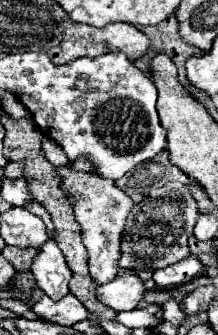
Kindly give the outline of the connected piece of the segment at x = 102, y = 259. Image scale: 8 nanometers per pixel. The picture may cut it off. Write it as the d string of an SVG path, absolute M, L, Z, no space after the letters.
M68 165L58 167L58 173L62 177L62 189L64 193L74 201L74 213L76 221L82 229L82 241L88 249L88 269L90 277L96 285L110 283L118 275L118 257L120 257L120 239L122 229L126 223L126 217L134 205L134 201L122 193L112 179L102 179L100 175L92 173L78 173L72 171Z

